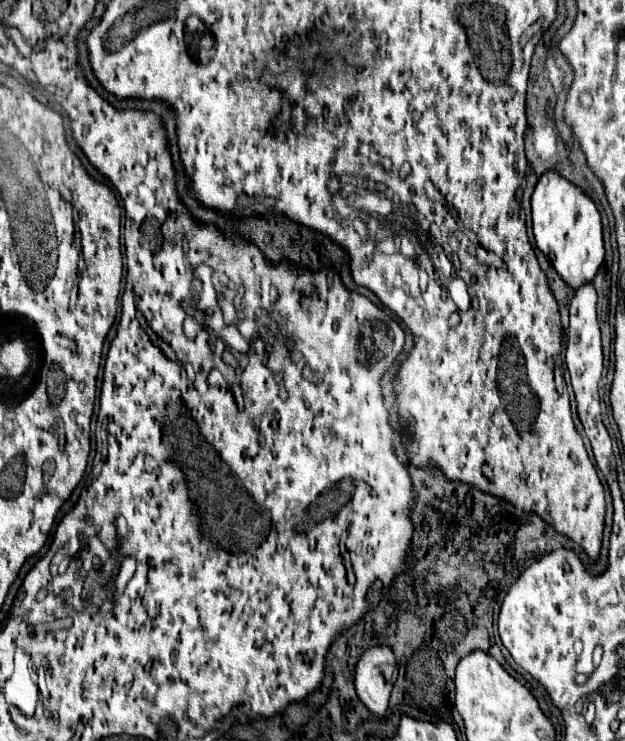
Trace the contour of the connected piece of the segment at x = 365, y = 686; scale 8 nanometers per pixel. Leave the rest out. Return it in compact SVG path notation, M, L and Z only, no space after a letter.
M377 646L365 650L355 666L355 688L367 710L381 720L387 718L395 680L397 664L391 648Z

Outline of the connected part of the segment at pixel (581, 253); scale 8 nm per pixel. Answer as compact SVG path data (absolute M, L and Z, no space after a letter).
M545 172L539 184L535 186L531 208L533 208L533 236L537 248L543 254L547 254L549 262L553 264L561 280L573 290L593 282L605 260L601 216L595 204L563 176L555 172Z

